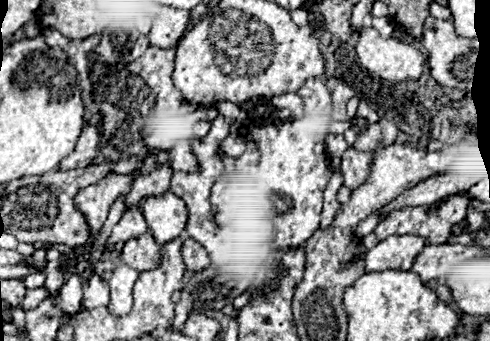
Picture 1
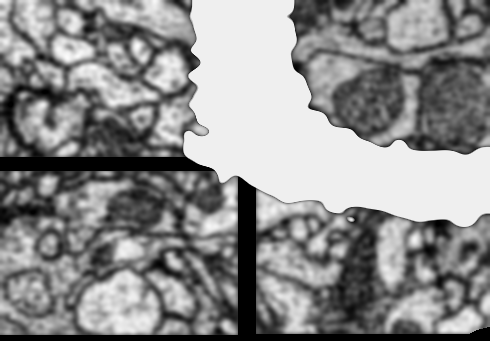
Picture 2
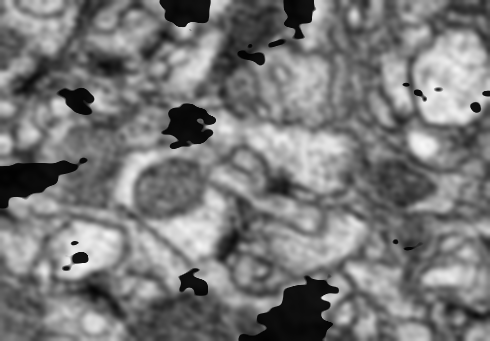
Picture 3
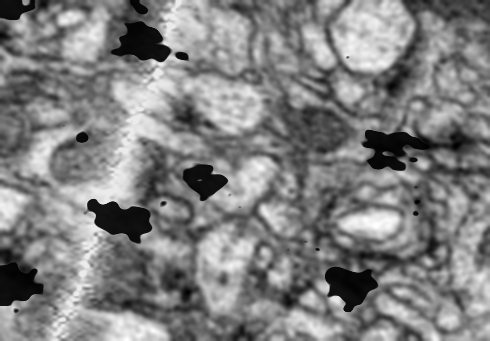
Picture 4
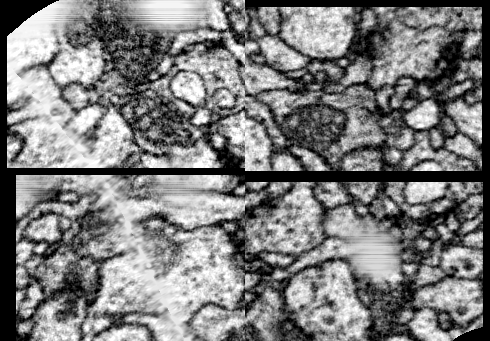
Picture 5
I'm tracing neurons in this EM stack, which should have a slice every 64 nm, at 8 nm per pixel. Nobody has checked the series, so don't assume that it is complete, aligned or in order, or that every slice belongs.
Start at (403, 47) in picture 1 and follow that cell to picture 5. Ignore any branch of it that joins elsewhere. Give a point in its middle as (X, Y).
(114, 140)

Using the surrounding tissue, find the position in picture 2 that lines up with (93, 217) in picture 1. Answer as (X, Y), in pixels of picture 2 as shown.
(140, 12)

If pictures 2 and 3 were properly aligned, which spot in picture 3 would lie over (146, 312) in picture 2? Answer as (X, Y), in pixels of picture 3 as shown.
(428, 61)

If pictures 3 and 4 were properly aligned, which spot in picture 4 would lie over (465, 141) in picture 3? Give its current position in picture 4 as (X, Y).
(387, 84)

